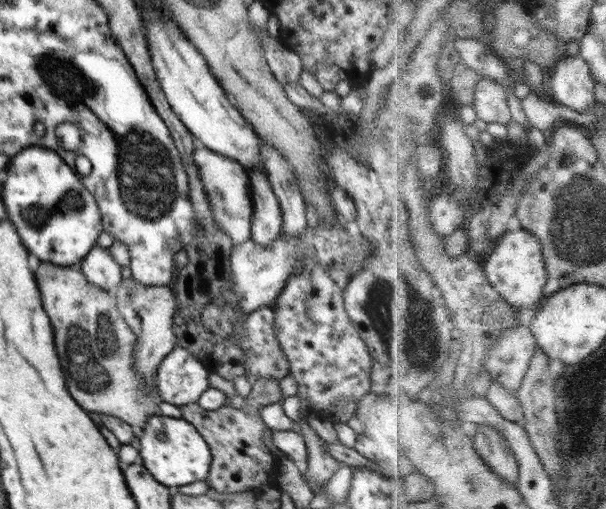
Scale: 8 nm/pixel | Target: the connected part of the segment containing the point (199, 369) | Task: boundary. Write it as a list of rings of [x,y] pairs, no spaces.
[[[174,345],[155,375],[160,400],[177,407],[197,403],[204,390],[210,388],[209,370],[188,349]]]

